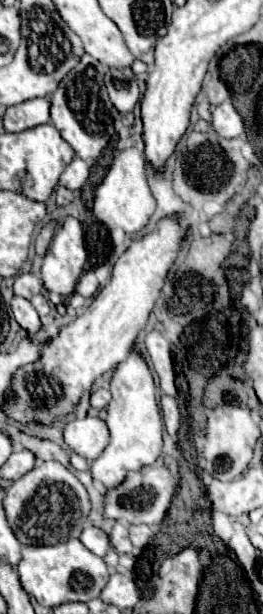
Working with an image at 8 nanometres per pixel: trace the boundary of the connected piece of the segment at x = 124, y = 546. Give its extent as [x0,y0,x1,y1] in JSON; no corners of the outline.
[109,522,133,554]

